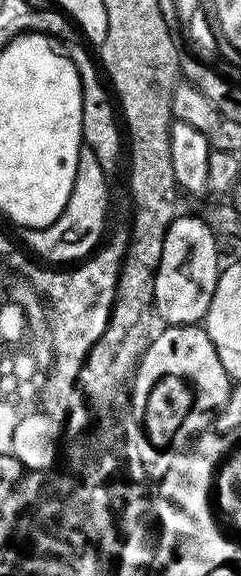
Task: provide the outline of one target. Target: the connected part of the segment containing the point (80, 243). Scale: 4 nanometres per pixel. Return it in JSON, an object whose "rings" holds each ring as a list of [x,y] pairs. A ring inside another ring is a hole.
{"rings":[[[85,144],[81,145],[78,172],[74,172],[74,188],[70,192],[70,200],[66,200],[66,208],[62,208],[62,216],[58,216],[54,224],[44,226],[41,230],[25,229],[23,245],[37,259],[48,264],[76,264],[87,259],[105,237],[104,225],[108,222],[108,178],[109,175],[98,162],[95,153]]]}

